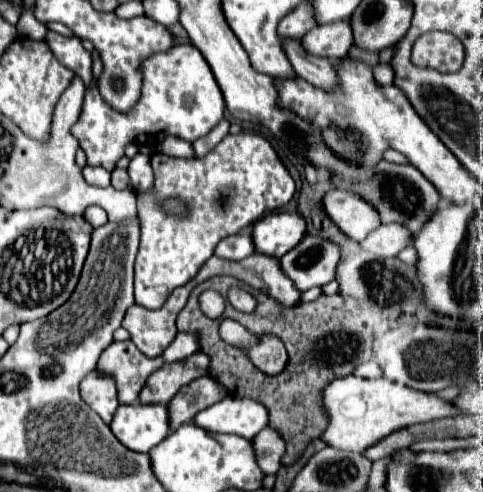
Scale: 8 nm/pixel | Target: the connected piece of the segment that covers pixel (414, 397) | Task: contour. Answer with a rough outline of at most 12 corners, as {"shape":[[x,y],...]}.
{"shape":[[376,365],[324,388],[332,448],[364,452],[406,426],[462,414]]}

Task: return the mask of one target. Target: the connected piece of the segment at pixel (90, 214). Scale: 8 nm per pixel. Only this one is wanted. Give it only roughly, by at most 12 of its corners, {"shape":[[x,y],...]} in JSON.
{"shape":[[88,206],[84,212],[94,228],[108,222],[106,214],[100,206]]}

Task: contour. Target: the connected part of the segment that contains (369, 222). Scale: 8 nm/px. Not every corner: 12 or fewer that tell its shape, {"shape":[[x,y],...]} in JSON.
{"shape":[[330,190],[324,208],[352,240],[382,224],[370,202],[346,190]]}

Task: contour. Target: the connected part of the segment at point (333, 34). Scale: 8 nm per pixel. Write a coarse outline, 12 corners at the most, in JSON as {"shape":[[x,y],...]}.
{"shape":[[350,20],[316,26],[302,38],[306,52],[344,58],[354,36]]}

